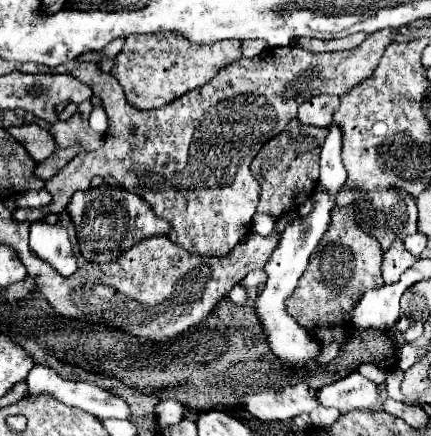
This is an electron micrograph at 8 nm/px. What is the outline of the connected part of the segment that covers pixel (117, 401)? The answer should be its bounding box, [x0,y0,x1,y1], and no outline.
[26,366,130,420]

